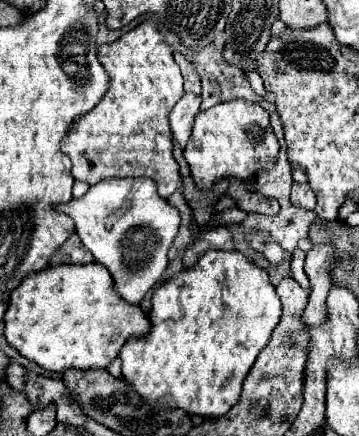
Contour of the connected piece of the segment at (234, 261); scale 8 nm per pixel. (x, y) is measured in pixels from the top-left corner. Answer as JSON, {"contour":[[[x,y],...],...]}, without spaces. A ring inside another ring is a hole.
{"contour":[[[208,250],[194,268],[182,270],[172,280],[156,288],[152,296],[152,330],[142,340],[128,340],[120,350],[122,378],[152,408],[180,408],[190,416],[224,416],[240,398],[242,382],[250,372],[258,352],[268,344],[272,330],[280,320],[282,304],[268,280],[268,274],[256,264],[248,264],[240,252]]]}

